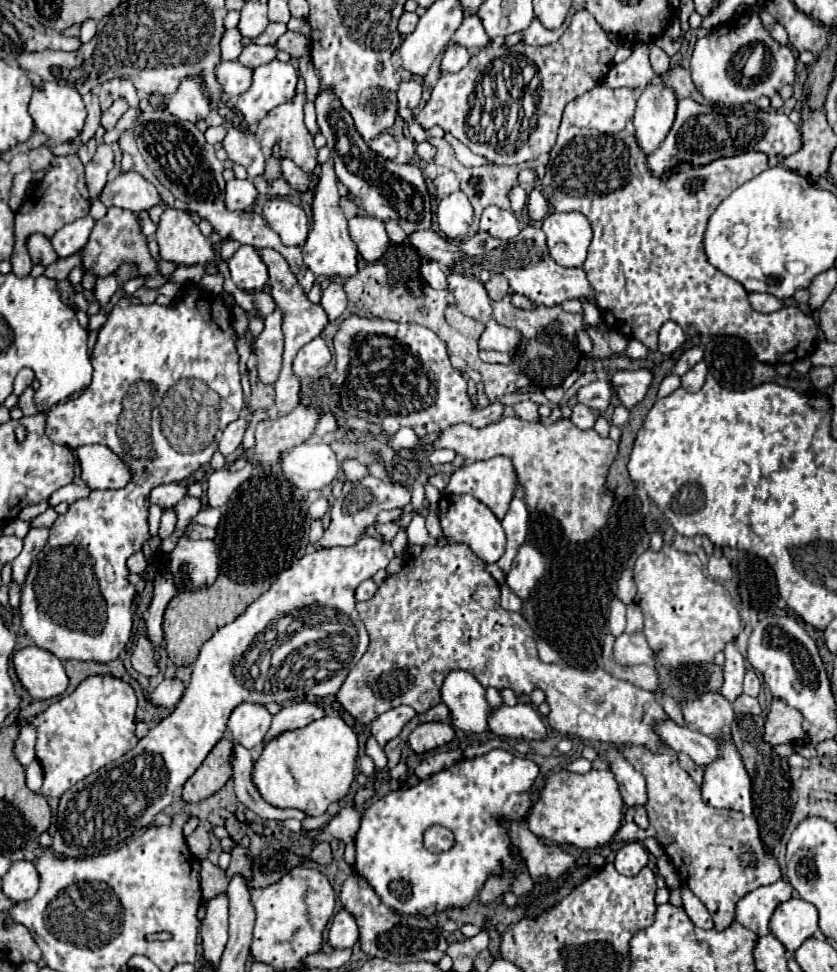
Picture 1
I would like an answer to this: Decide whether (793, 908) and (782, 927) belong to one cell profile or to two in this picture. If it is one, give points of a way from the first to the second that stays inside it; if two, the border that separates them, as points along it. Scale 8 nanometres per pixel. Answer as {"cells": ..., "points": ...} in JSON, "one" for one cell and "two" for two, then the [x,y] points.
{"cells":"one","points":[[778,925]]}

